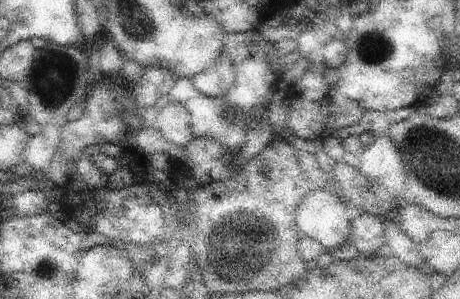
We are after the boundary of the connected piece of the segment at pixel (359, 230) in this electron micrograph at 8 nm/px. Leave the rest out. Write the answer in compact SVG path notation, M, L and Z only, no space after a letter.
M361 213L352 215L350 240L359 254L371 258L386 244L382 219L384 217Z

